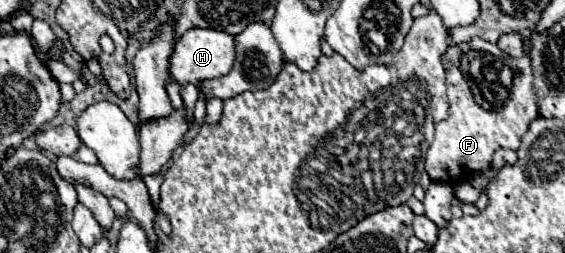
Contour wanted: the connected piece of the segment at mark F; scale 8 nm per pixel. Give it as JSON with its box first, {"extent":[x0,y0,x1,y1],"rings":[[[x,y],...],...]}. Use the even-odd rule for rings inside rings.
{"extent":[426,37,538,183],"rings":[[[472,37],[468,43],[454,45],[444,55],[444,67],[446,67],[446,87],[448,87],[448,103],[450,113],[444,121],[436,123],[436,135],[432,145],[426,153],[426,173],[432,181],[446,181],[446,183],[458,183],[466,179],[468,175],[462,175],[466,171],[480,171],[488,169],[492,165],[492,155],[496,149],[508,147],[518,149],[520,137],[526,133],[530,121],[534,121],[538,113],[538,97],[534,93],[534,73],[532,73],[532,61],[530,61],[530,43],[524,44],[524,55],[520,59],[504,53],[494,43],[488,43],[480,37]],[[504,67],[510,67],[512,81],[504,85],[500,81],[500,73]]]}

